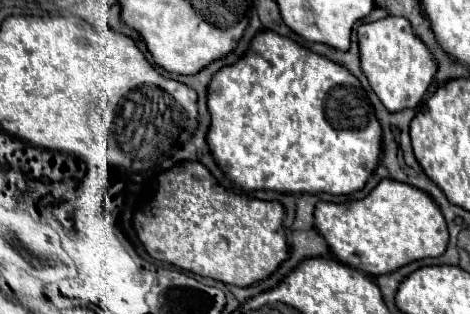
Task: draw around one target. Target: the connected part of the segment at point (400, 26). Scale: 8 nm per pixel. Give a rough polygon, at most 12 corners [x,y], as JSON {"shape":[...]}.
{"shape":[[405,18],[357,28],[361,70],[389,112],[417,108],[437,64]]}

